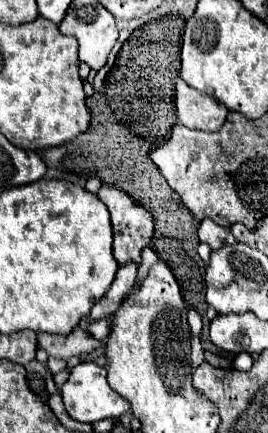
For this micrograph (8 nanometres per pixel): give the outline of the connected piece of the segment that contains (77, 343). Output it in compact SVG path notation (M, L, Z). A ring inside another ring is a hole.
M80 325L74 327L68 335L38 333L38 347L42 347L48 355L52 355L56 359L64 359L64 361L68 361L70 357L80 357L84 353L92 353L100 345L102 343L98 339L94 339Z

